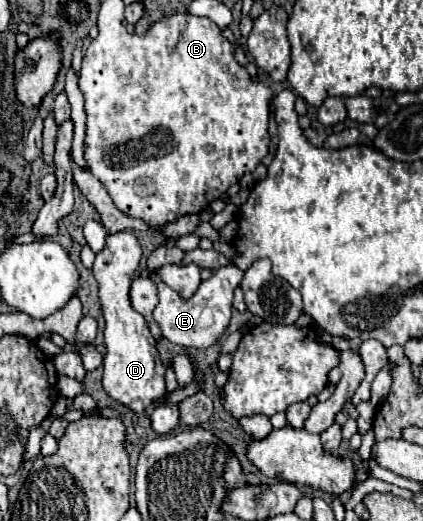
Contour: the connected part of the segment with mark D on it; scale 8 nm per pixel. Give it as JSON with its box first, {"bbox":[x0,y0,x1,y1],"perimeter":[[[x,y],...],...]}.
{"bbox":[93,232,165,414],"perimeter":[[[131,232],[109,234],[103,252],[95,256],[93,274],[99,282],[99,298],[105,316],[105,346],[107,354],[103,358],[103,390],[127,406],[129,410],[141,414],[147,406],[157,404],[165,396],[165,366],[159,360],[155,338],[149,332],[145,318],[131,308],[129,286],[135,268],[141,260],[141,246]]]}

